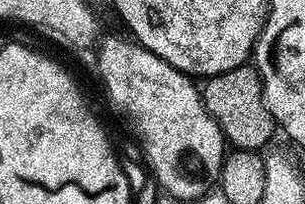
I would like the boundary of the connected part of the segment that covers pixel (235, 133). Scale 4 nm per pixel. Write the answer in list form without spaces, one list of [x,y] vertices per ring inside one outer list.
[[[256,65],[231,68],[231,72],[219,72],[213,78],[204,79],[203,97],[206,112],[217,121],[230,147],[258,152],[266,149],[265,141],[272,136],[273,130],[275,134],[278,125],[265,102],[265,88]]]

